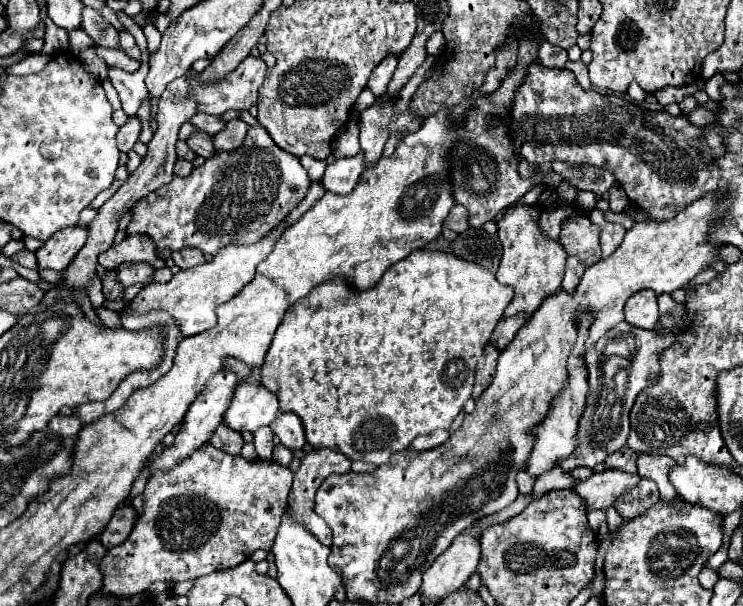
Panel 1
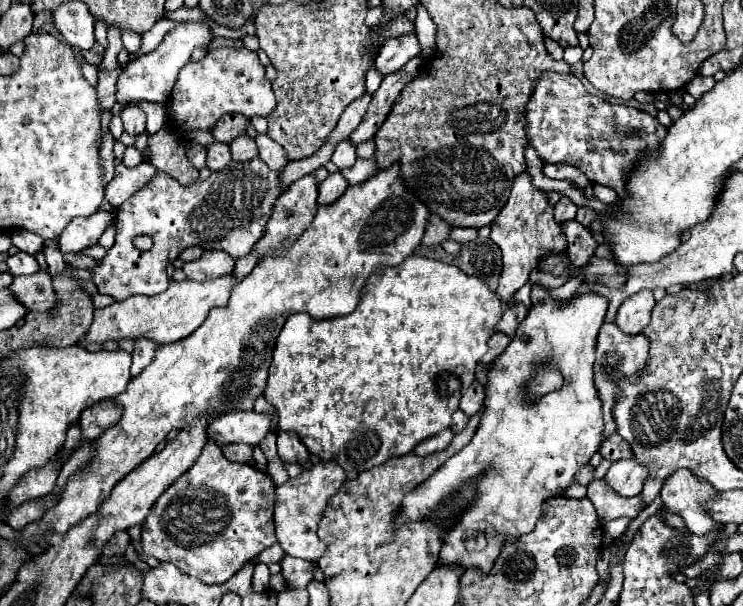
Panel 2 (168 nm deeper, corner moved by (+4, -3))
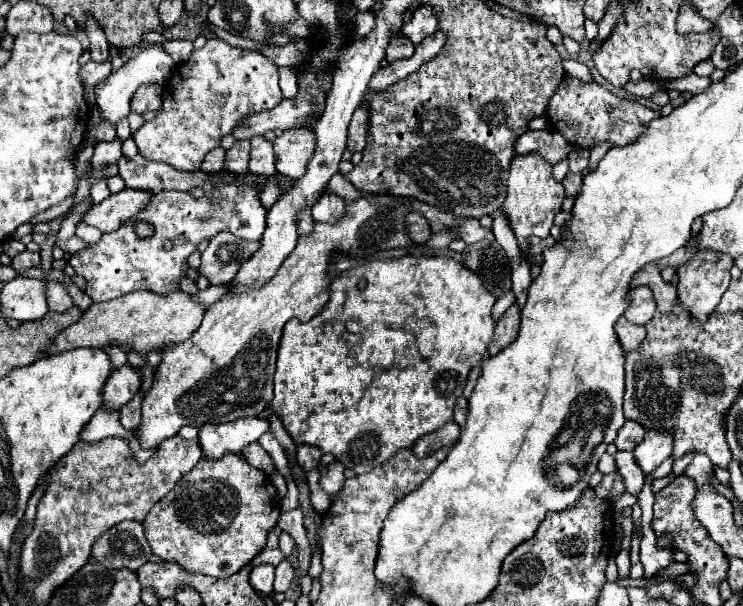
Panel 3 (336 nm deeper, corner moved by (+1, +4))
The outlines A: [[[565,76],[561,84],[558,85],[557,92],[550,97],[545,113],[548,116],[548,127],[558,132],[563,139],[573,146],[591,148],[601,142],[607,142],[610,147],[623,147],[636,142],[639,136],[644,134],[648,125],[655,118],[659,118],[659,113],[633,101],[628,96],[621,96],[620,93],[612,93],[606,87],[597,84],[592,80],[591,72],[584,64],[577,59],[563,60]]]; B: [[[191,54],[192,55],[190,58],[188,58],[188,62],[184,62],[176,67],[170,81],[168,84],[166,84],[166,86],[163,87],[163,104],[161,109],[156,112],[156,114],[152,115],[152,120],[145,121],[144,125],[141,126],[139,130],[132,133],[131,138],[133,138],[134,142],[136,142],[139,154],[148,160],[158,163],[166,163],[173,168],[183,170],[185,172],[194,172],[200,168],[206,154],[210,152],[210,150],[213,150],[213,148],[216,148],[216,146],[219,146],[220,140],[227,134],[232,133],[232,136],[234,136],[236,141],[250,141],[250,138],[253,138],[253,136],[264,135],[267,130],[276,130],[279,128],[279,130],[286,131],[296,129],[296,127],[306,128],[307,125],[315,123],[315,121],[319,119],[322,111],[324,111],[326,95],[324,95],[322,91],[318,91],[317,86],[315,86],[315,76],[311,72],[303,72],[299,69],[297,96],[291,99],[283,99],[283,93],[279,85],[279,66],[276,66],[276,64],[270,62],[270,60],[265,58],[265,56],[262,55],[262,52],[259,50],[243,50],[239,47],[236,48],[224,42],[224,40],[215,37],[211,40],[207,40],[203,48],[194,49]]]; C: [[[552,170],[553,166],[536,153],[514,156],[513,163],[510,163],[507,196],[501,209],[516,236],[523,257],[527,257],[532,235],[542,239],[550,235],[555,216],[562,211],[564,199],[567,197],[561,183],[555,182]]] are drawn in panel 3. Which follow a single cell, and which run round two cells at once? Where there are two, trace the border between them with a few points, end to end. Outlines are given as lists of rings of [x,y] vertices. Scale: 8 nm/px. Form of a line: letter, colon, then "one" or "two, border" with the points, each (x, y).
A: two, border (565, 74), (579, 77), (585, 81), (592, 81)
B: two, border (282, 98), (279, 103), (269, 109), (263, 109), (246, 115), (231, 132)
C: one

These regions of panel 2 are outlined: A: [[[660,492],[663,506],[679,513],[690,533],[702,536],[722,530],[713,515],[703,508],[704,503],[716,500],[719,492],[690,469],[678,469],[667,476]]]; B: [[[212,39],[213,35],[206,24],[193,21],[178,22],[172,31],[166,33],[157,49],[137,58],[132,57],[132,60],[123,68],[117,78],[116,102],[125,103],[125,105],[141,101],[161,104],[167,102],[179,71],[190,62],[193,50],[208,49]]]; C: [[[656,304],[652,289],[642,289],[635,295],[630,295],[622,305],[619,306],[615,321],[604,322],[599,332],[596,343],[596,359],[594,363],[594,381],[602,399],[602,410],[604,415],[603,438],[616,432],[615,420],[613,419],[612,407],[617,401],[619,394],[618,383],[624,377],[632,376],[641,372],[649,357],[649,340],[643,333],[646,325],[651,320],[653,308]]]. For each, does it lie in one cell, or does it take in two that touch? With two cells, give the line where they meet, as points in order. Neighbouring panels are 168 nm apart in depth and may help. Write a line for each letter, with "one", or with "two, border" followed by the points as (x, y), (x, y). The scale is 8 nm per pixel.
A: one
B: one
C: two, border (614, 321), (628, 334), (642, 332)

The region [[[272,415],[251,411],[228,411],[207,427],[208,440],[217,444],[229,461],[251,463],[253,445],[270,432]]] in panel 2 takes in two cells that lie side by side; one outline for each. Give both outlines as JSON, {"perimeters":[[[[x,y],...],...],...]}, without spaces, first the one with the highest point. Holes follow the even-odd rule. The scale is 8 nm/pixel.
{"perimeters":[[[[228,411],[207,427],[208,440],[219,447],[231,444],[259,445],[270,432],[272,415],[251,411]]],[[[231,444],[220,447],[223,451],[223,455],[229,461],[237,463],[251,463],[253,459],[253,446],[247,446],[247,444]]]]}

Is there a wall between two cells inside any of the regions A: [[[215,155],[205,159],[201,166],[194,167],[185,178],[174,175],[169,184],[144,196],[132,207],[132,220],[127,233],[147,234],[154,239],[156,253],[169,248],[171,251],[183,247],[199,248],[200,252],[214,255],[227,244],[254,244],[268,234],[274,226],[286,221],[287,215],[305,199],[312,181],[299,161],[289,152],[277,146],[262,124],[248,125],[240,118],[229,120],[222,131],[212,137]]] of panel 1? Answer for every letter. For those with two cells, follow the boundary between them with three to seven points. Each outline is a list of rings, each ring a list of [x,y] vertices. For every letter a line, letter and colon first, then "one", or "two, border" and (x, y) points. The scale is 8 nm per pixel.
A: two, border (250, 125), (247, 128), (243, 141), (237, 147), (233, 150), (216, 151)

